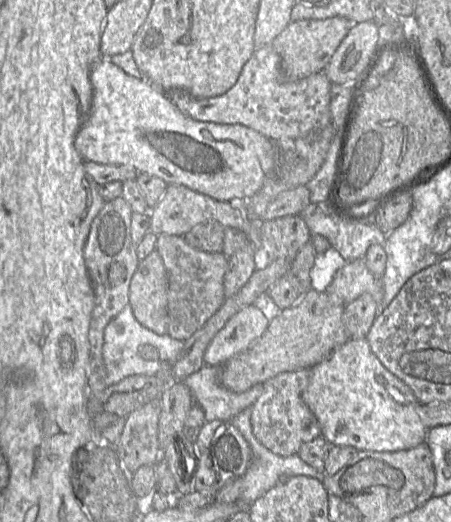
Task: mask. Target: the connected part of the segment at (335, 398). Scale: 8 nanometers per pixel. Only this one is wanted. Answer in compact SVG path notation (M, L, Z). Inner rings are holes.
M349 339L326 359L310 368L302 399L317 418L321 436L330 446L351 446L358 451L396 452L424 443L428 428L420 418L421 404L411 389L388 371L372 352L367 339Z

